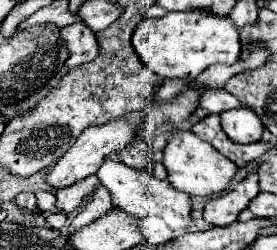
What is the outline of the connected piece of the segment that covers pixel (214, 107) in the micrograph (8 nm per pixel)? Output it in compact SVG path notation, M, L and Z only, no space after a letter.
M207 89L199 97L199 107L209 111L209 113L223 113L223 111L239 107L239 105L241 103L231 93L227 93L225 89L217 89L217 91Z

